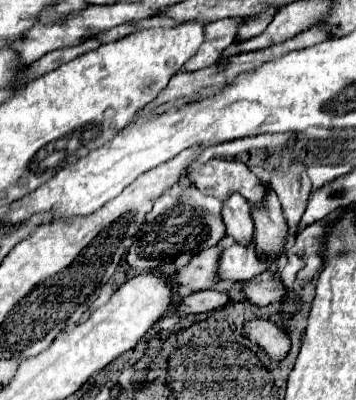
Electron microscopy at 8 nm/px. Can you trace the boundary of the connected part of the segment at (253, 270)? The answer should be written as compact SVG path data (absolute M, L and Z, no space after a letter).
M233 243L225 247L225 253L221 253L221 279L229 281L249 281L251 277L259 275L267 269L267 263L263 263L253 245L249 249L241 249L241 245Z

